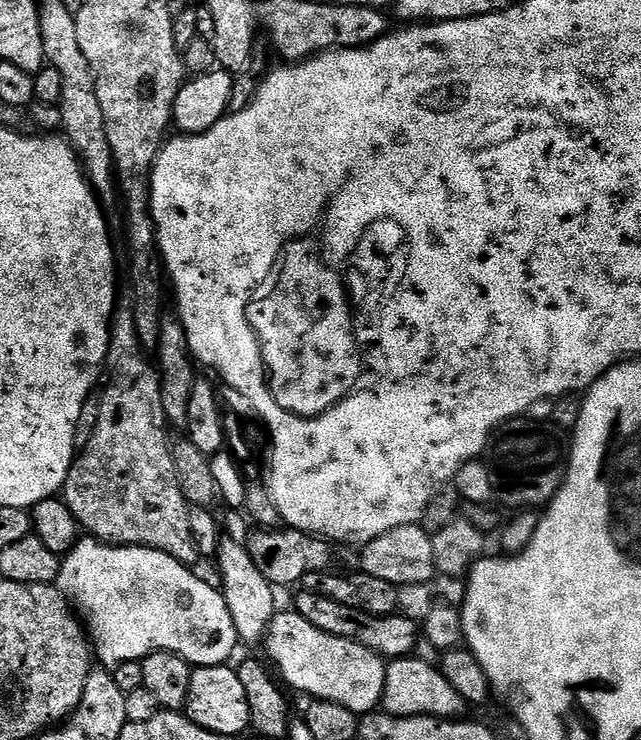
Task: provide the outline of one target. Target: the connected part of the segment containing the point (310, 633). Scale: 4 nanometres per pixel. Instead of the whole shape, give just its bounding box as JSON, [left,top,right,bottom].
[262,610,386,714]

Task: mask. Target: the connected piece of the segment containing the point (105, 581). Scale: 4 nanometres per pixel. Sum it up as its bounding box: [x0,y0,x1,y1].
[55,538,238,668]

